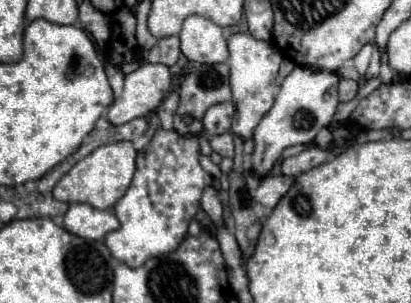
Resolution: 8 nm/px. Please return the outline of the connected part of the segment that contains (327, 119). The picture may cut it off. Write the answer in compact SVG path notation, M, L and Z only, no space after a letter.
M295 67L293 73L283 81L273 107L261 117L253 131L255 149L251 153L251 171L255 179L267 177L281 153L291 145L307 145L319 133L319 129L329 127L337 109L337 85L335 73L321 73L307 67Z

